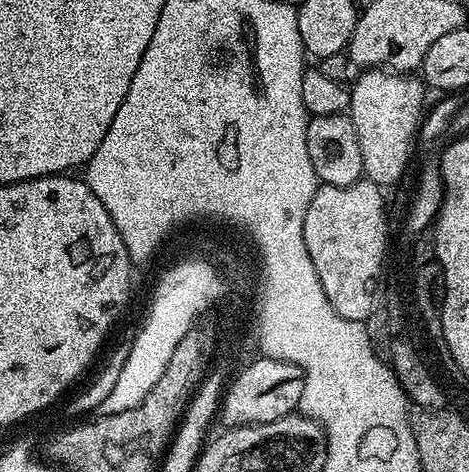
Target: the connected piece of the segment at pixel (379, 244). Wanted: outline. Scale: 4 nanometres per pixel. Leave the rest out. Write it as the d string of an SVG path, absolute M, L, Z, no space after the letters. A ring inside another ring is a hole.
M371 181L352 183L349 187L325 183L317 186L310 209L306 209L304 236L310 261L314 261L318 281L322 281L330 305L343 319L367 320L378 303L380 270L385 270L384 254L390 251L383 194Z

